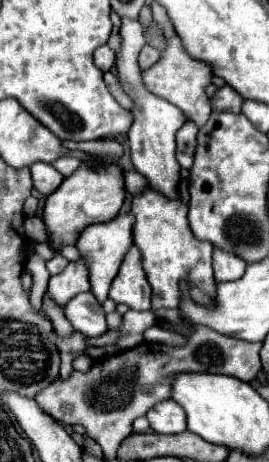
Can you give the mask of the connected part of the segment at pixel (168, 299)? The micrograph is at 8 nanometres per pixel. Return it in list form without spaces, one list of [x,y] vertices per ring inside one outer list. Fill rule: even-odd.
[[[148,186],[138,196],[132,196],[130,212],[134,214],[132,240],[142,252],[142,266],[152,286],[152,308],[176,308],[180,302],[178,282],[182,278],[192,282],[192,298],[196,302],[212,302],[214,276],[212,276],[212,244],[200,242],[186,220],[188,206],[180,200],[168,198]],[[204,292],[204,294],[202,294]]]

